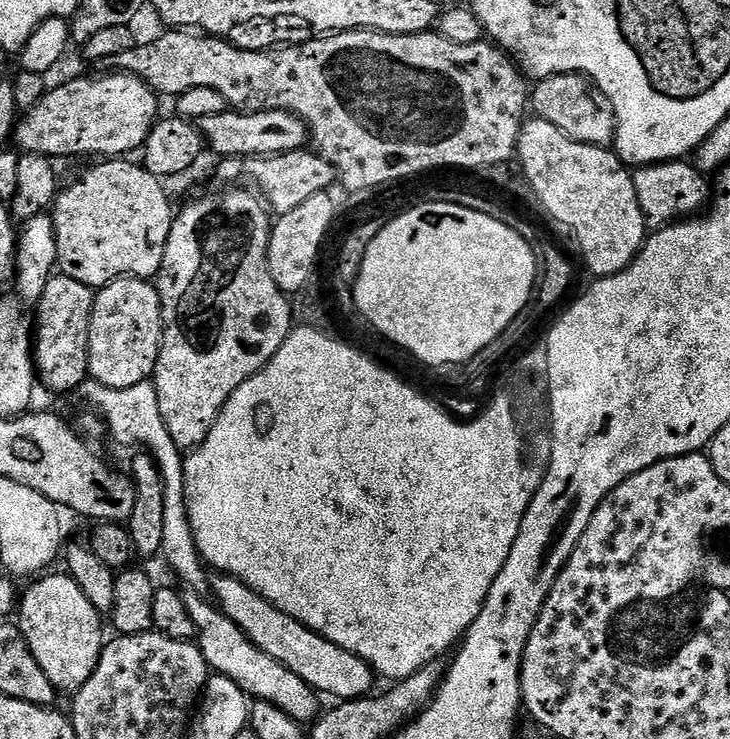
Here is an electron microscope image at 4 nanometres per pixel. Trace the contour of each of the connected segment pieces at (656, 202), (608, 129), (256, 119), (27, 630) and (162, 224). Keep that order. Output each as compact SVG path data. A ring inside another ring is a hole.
M683 159L665 160L662 164L637 167L632 172L632 181L634 194L638 194L638 206L644 215L645 225L649 229L659 230L697 215L710 200L710 184L704 180L707 180L705 173L700 172L695 163L685 162Z
M575 74L551 76L539 81L530 92L530 108L539 119L558 126L562 134L583 144L608 148L616 138L616 116L607 100L598 98L593 85ZM536 87L536 88L535 88ZM593 92L593 93L592 93Z
M225 110L218 114L201 116L198 127L204 143L220 158L263 158L281 156L283 152L301 151L309 143L307 124L293 112L238 112Z
M52 574L41 575L35 582L29 583L32 585L25 592L23 589L18 600L18 616L20 612L18 626L30 646L30 654L34 654L38 666L46 670L46 678L50 678L50 682L61 693L75 694L92 677L100 661L100 650L106 643L106 635L104 636L103 630L100 629L102 616L92 605L90 598L82 594L78 582L74 582L71 576L67 574L48 575Z
M108 158L96 162L81 180L57 195L54 205L56 226L56 262L65 276L82 282L87 288L99 290L110 282L125 278L152 278L160 271L166 242L174 219L174 208L164 193L161 177L150 174L143 163L131 164L128 158Z

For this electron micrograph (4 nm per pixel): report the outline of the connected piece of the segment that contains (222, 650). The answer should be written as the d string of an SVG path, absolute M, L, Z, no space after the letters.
M191 590L185 591L183 598L186 610L190 610L190 618L194 618L200 652L213 673L232 679L249 697L272 703L278 710L284 711L290 719L299 722L306 720L312 722L317 719L321 711L321 697L315 688L302 682L302 678L298 678L294 670L282 666L282 662L258 650L258 646L254 646L254 642L246 638L244 631L229 616L224 615L211 599Z

